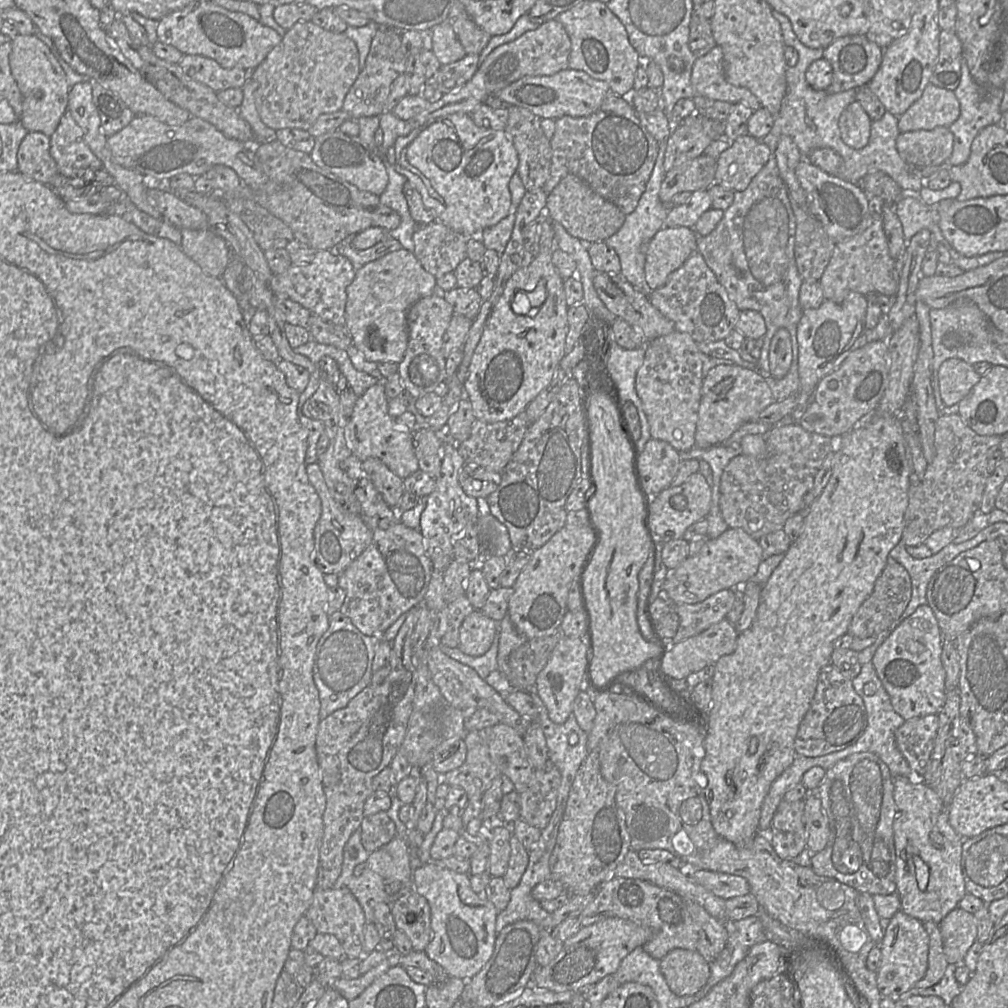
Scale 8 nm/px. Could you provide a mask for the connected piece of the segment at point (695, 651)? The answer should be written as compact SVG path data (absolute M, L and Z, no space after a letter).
M725 618L698 635L676 644L669 642L662 670L672 679L686 679L691 673L715 665L722 656L732 654L738 635L735 625Z

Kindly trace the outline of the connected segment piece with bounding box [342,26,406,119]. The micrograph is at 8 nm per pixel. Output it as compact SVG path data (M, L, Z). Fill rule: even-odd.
M379 26L372 39L370 51L366 58L365 67L360 71L356 81L347 93L342 110L350 115L350 119L368 116L380 116L385 112L385 103L390 94L393 81L405 72L406 55L401 44L400 31L393 28Z

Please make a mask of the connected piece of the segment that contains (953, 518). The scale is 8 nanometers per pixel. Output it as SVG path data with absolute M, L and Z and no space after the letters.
M957 414L940 415L935 424L934 460L923 479L910 474L909 503L904 515L902 541L907 546L925 544L929 536L944 527L962 529L980 511L989 477L988 459L999 449L1002 435L979 435Z

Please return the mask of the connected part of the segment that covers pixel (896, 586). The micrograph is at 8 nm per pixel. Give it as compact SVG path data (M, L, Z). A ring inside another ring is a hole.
M889 556L886 567L876 580L872 594L858 609L848 632L855 638L877 637L902 616L911 598L912 581L908 571L902 564Z

